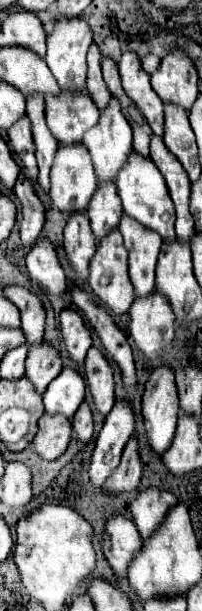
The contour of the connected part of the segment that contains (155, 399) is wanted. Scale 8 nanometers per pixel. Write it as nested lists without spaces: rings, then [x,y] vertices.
[[[157,368],[151,374],[149,382],[145,384],[141,414],[149,450],[155,456],[163,456],[163,452],[167,452],[171,446],[179,420],[177,386],[169,368]]]

